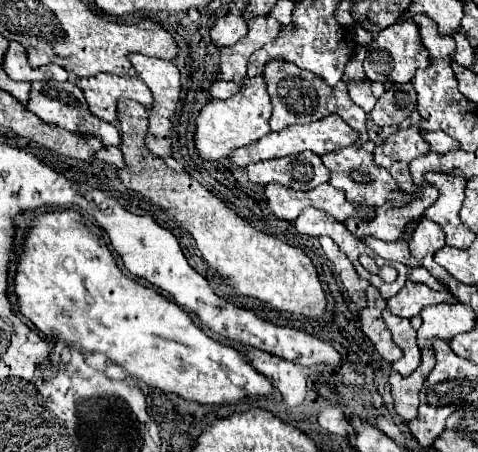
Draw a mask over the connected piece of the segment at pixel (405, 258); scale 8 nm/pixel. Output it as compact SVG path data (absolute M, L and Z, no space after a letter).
M364 238L364 244L370 246L378 256L382 256L384 260L396 260L408 266L418 266L418 260L412 258L410 250L408 250L408 242L404 238L400 238L398 242L378 242L374 238Z

